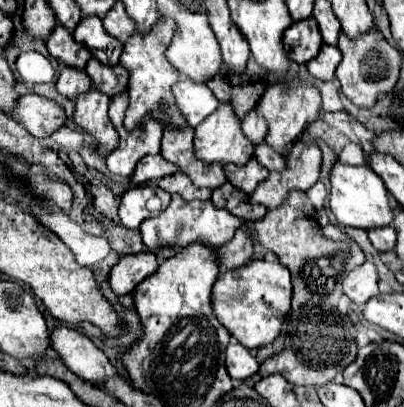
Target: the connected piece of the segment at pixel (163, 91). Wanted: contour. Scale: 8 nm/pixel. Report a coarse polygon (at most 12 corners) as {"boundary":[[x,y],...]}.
{"boundary":[[163,18],[123,44],[129,70],[125,128],[151,112],[185,124],[171,86],[179,72],[165,50],[175,22]]}

